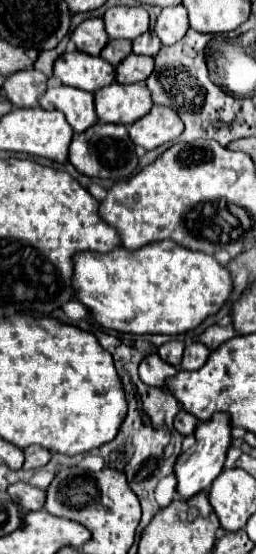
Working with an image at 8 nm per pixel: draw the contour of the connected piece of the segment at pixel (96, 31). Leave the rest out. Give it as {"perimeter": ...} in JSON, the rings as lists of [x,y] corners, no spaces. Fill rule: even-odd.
{"perimeter":[[[91,17],[81,21],[71,33],[71,41],[77,45],[79,51],[85,51],[89,55],[99,55],[105,43],[109,41],[107,31],[103,27],[103,19]]]}

